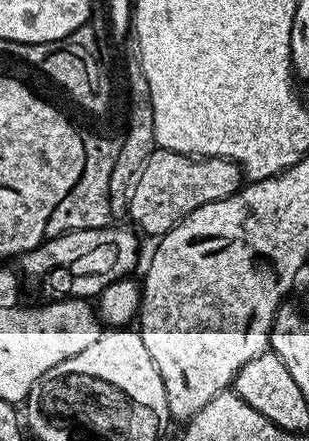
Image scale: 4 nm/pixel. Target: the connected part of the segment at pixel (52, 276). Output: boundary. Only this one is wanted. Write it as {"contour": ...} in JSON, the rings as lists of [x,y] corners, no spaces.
{"contour":[[[125,225],[68,231],[66,235],[46,239],[35,249],[20,256],[21,271],[41,286],[46,300],[56,301],[69,296],[92,300],[111,284],[132,276],[132,271],[137,267],[138,232],[121,226]]]}

